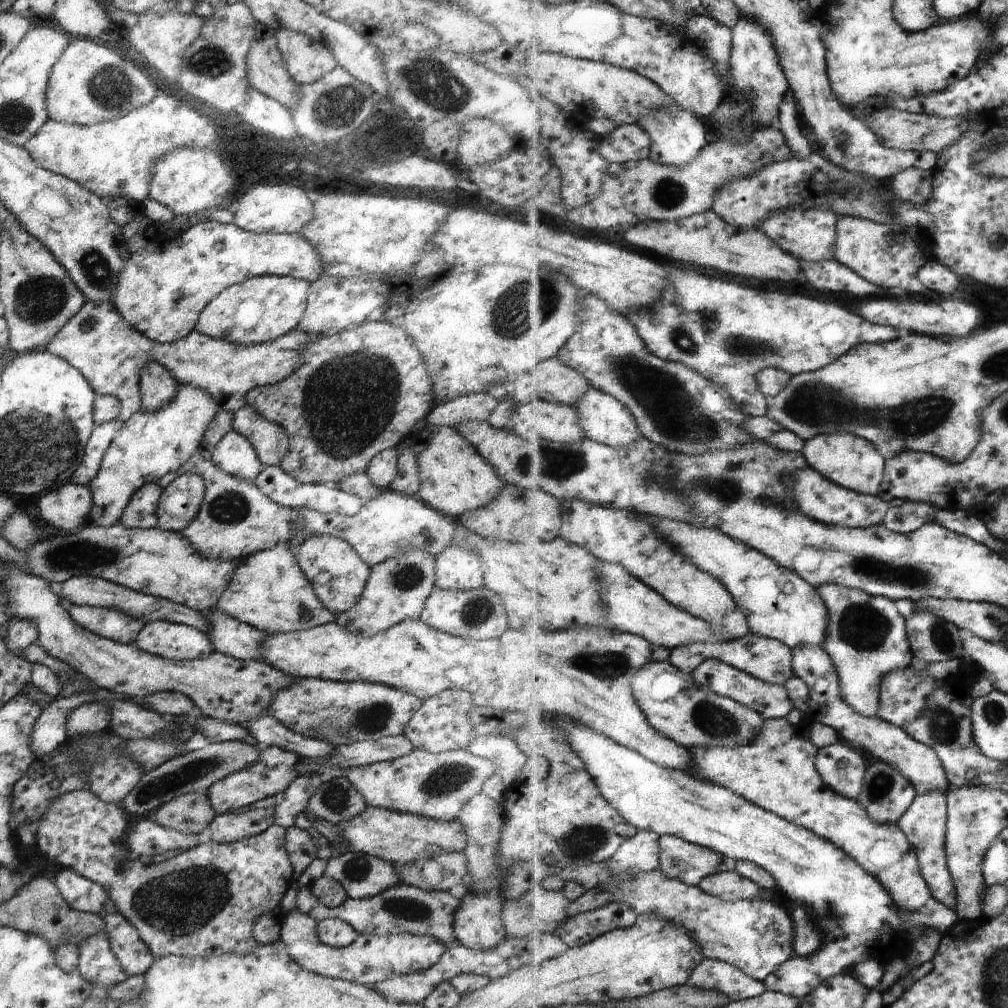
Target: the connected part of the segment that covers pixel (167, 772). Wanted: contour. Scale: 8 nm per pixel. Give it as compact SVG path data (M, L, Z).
M224 741L223 743L205 743L201 749L180 754L162 763L155 769L142 774L138 784L124 798L124 811L136 816L151 815L155 809L173 798L188 793L206 792L218 779L232 774L247 764L253 763L260 754L262 746L249 745L240 741Z

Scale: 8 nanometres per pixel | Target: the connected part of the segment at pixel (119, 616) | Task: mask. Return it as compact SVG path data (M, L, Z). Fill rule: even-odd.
M70 605L70 618L82 628L99 637L130 645L137 639L138 633L145 625L140 619L125 615L123 612L90 605Z

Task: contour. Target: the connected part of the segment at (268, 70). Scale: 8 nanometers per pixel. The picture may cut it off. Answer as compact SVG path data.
M257 24L255 37L247 58L247 75L253 88L260 94L279 102L285 109L293 113L300 106L303 90L299 83L290 76L283 56L277 48L276 39L275 30Z

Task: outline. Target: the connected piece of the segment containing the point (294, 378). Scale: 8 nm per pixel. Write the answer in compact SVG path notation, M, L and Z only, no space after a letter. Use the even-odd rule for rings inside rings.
M364 321L361 325L351 328L344 328L333 334L324 334L318 339L309 342L300 357L300 364L297 369L284 380L275 385L265 387L256 387L250 390L246 395L247 404L250 405L256 414L259 414L264 420L281 426L287 434L289 447L286 454L277 464L292 475L299 483L325 484L335 483L342 480L352 473L364 473L368 463L380 451L396 449L405 439L410 438L414 431L414 426L420 420L426 420L428 413L433 409L435 396L433 394L432 381L428 376L424 361L421 358L420 351L410 342L409 336L404 332L401 323L389 321Z

